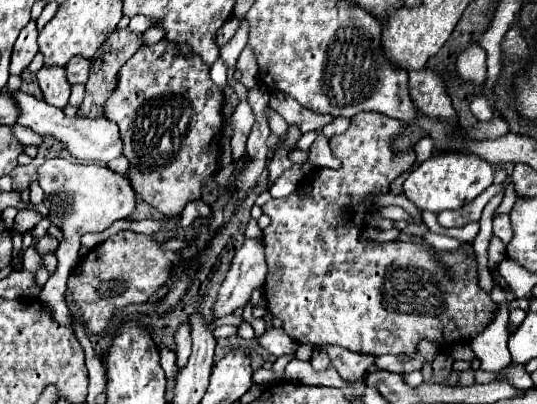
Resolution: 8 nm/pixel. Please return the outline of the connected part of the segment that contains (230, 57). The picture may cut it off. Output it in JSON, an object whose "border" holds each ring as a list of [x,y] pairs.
{"border":[[[241,17],[241,27],[237,29],[235,37],[233,37],[229,43],[221,45],[221,53],[219,53],[219,57],[227,63],[227,67],[235,69],[237,57],[239,57],[241,49],[247,45],[247,37],[249,37],[249,21],[247,21],[245,17]]]}

